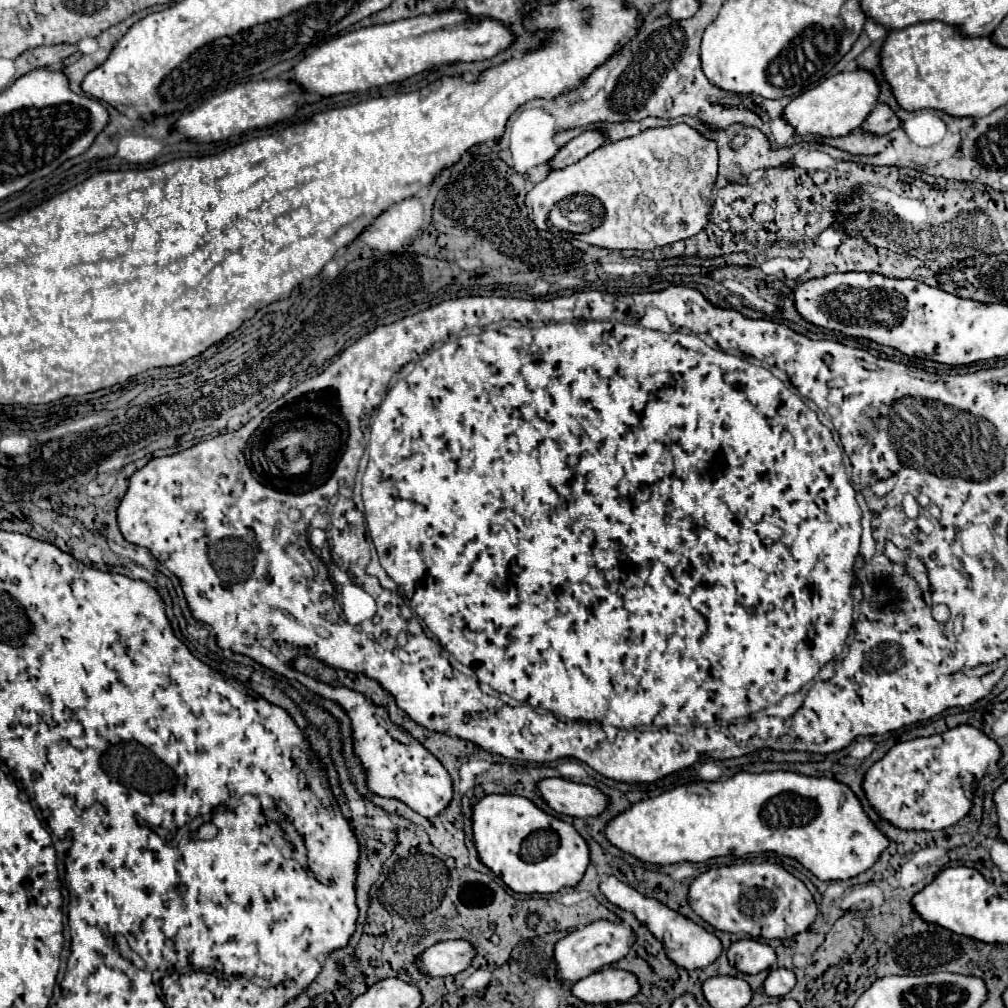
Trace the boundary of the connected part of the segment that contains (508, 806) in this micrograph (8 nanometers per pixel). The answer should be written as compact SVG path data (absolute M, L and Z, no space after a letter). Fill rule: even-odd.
M487 795L473 807L473 837L479 859L503 879L515 893L557 893L563 887L575 887L589 865L589 845L573 825L541 811L533 801L521 795Z

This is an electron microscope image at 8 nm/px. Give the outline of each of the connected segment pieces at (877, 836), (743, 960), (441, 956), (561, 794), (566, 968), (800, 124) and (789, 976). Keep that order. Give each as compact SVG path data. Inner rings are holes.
M739 771L733 777L721 781L697 781L689 785L675 787L659 797L635 803L623 815L617 815L607 825L607 839L625 853L633 857L655 863L669 865L679 861L701 863L711 857L735 855L743 857L747 853L775 851L797 859L805 869L809 869L821 881L851 879L877 863L879 855L887 849L889 839L863 811L855 793L843 783L827 777L807 777L791 771L769 771L769 773L745 773ZM841 795L847 795L841 801Z
M755 939L735 941L729 947L727 957L729 957L729 963L743 973L761 973L765 969L771 969L777 963L775 949Z
M459 939L459 941L435 943L419 957L419 961L427 975L445 977L465 971L475 955L477 955L475 947L469 941Z
M543 779L537 789L549 807L571 817L597 817L609 805L609 797L597 787L567 779Z
M601 919L591 925L579 927L573 933L569 933L567 937L559 939L559 943L555 945L555 963L559 967L559 979L567 979L567 981L575 983L583 977L595 973L597 969L623 959L635 941L637 941L635 931L623 923L611 923L611 921Z
M843 71L821 85L805 91L803 95L795 97L785 109L783 119L795 129L797 135L821 135L821 137L843 137L853 129L859 129L861 123L867 119L871 109L877 105L879 85L875 77L867 71Z
M777 967L769 971L765 979L765 993L771 997L785 997L795 987L795 973L785 967Z

